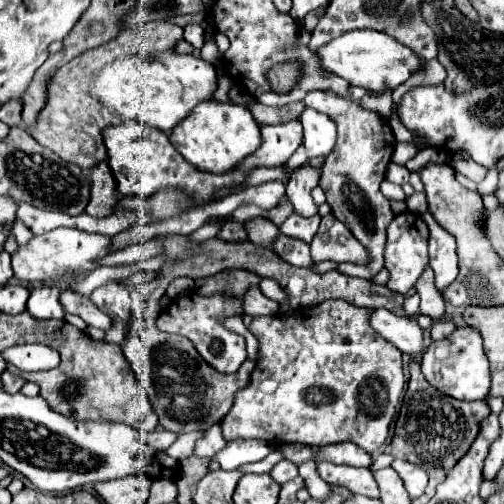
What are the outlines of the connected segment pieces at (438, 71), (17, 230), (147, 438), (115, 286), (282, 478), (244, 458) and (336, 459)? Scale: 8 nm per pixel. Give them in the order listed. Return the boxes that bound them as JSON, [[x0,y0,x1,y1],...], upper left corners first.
[[394,59,446,105],[12,221,34,245],[142,431,176,451],[90,283,134,345],[270,459,298,483],[214,441,272,469],[314,442,372,468]]

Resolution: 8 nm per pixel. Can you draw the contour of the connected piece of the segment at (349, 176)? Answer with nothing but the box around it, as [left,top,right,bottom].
[312,91,396,279]

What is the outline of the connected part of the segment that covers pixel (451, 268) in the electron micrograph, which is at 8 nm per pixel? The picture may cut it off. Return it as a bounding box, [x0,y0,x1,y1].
[422,213,458,289]

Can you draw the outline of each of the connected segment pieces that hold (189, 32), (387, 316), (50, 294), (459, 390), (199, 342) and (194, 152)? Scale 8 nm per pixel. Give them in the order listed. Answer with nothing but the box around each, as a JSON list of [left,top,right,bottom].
[[184,23,204,49],[370,309,422,355],[26,287,64,319],[422,327,490,401],[156,293,246,373],[170,101,260,173]]

